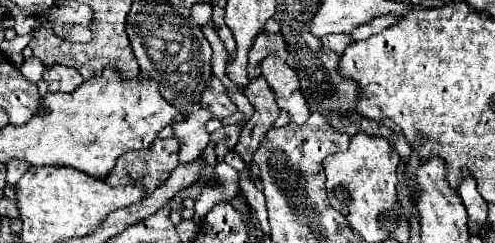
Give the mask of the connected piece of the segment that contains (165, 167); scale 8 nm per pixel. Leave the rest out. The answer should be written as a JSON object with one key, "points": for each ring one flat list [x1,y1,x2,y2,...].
{"points":[[155,139,147,151,133,151,123,155,111,175,105,177,109,185,141,185,145,193,153,193,163,185,171,171,179,165,179,139]]}

